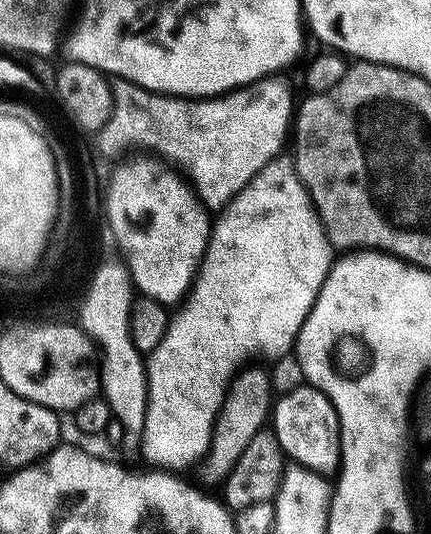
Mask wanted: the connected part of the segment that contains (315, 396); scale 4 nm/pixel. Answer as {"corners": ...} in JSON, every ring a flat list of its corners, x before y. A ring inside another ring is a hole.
{"corners":[[300,386,274,402,271,408,272,434,277,436,277,444,294,464,322,473,336,472,341,462,341,426,335,409,318,387]]}

